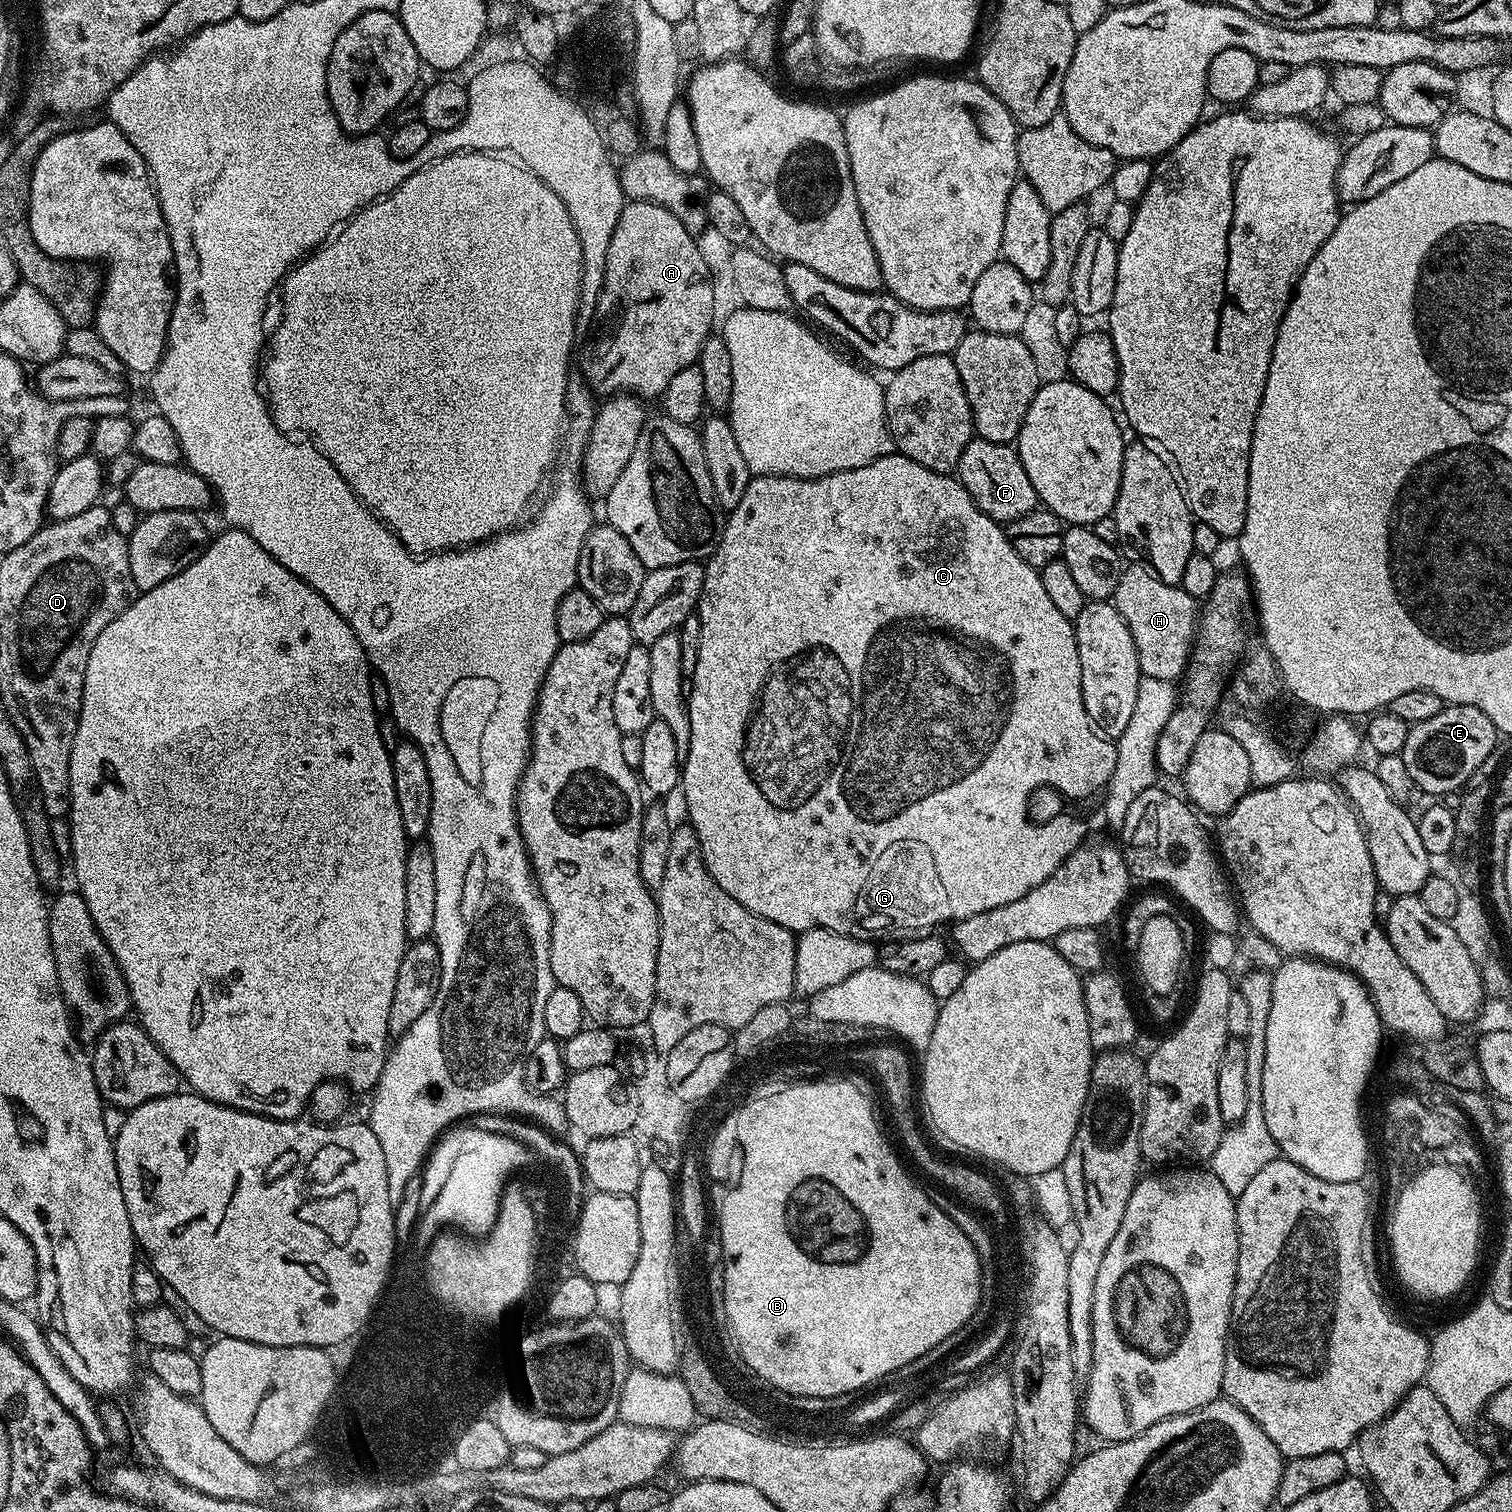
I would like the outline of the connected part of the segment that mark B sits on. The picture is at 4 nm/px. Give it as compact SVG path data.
M811 1086L811 1088L791 1089L787 1093L774 1094L771 1097L761 1098L756 1102L749 1102L739 1109L740 1111L740 1141L746 1143L748 1152L748 1168L746 1175L742 1178L740 1189L732 1192L732 1197L724 1203L724 1209L718 1213L720 1219L720 1248L724 1251L724 1268L722 1267L722 1287L724 1290L724 1305L728 1315L727 1327L734 1337L734 1343L740 1353L740 1359L749 1369L753 1368L757 1372L759 1379L765 1385L772 1385L778 1390L789 1392L798 1396L838 1396L847 1392L859 1393L867 1384L872 1384L875 1380L880 1380L883 1376L891 1377L900 1368L906 1367L914 1362L916 1358L921 1358L922 1354L934 1350L944 1339L950 1338L959 1328L971 1321L972 1316L979 1306L981 1295L981 1274L979 1256L971 1238L967 1236L958 1226L957 1221L946 1213L936 1210L935 1206L928 1204L924 1196L916 1188L912 1188L912 1180L908 1177L906 1168L892 1168L892 1160L884 1160L884 1144L876 1144L876 1129L882 1126L881 1121L871 1112L864 1109L862 1102L856 1100L856 1095L852 1088L846 1086Z

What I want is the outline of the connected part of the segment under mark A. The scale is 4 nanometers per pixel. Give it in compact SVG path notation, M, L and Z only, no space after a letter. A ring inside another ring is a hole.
M628 200L625 203L616 218L616 225L610 238L610 250L606 250L606 274L602 282L602 294L598 294L598 306L594 310L594 323L591 325L592 341L588 344L588 353L584 356L584 376L587 387L593 393L596 392L600 398L607 398L617 394L631 394L641 398L647 396L663 397L666 386L670 378L674 378L680 370L686 370L687 367L695 365L700 357L704 343L708 340L710 333L713 331L712 315L713 311L713 291L711 289L711 278L702 257L699 254L699 248L696 245L693 233L682 226L682 222L670 210L658 206L654 202L645 200Z

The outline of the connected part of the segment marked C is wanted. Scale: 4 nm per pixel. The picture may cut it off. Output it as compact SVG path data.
M899 454L879 456L866 466L858 466L854 470L835 472L829 476L801 478L798 476L758 476L746 486L746 494L742 494L742 502L734 506L726 516L724 529L715 552L708 557L704 569L704 585L700 591L698 605L700 618L700 645L698 646L698 666L690 677L690 691L687 693L688 709L690 710L690 750L682 760L682 793L684 804L688 807L687 823L691 824L700 843L700 853L709 874L746 910L766 918L770 922L778 922L778 926L786 926L797 934L811 928L834 930L848 928L852 924L852 908L856 908L856 900L864 896L864 884L868 884L868 860L876 856L876 852L884 852L888 844L896 844L896 840L924 840L932 852L936 852L936 868L944 872L944 884L948 884L948 896L956 896L956 888L960 888L960 920L970 918L970 914L982 914L986 910L994 910L998 906L1006 906L1010 902L1018 902L1034 886L1042 886L1072 851L1080 847L1085 839L1080 824L1072 816L1056 816L1045 824L1035 824L1028 817L1028 799L1032 792L1039 788L1060 788L1064 796L1072 800L1080 800L1091 792L1098 793L1105 787L1115 766L1116 745L1105 738L1094 727L1091 718L1086 714L1086 706L1082 702L1082 666L1078 662L1078 642L1073 621L1066 618L1054 607L1054 601L1046 595L1042 587L1039 571L1030 566L1022 558L1018 558L1018 550L1008 540L1008 533L981 510L970 498L970 494L960 484L955 475L926 470L926 466L918 466L910 458Z

